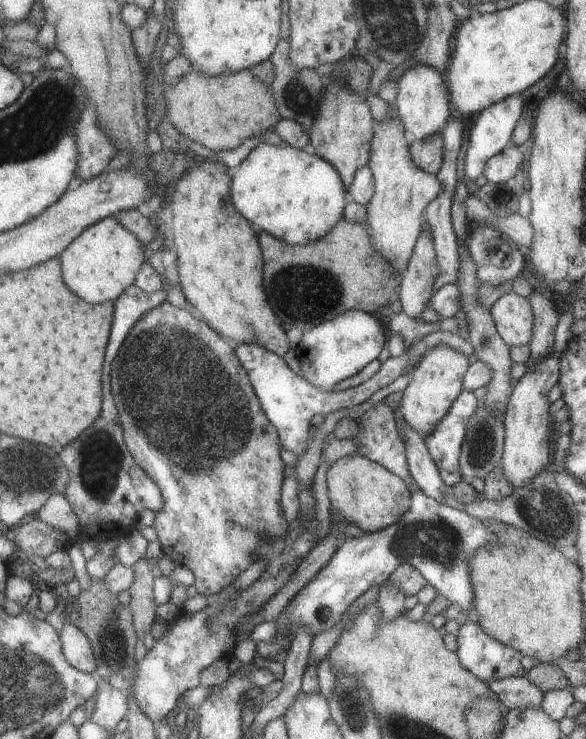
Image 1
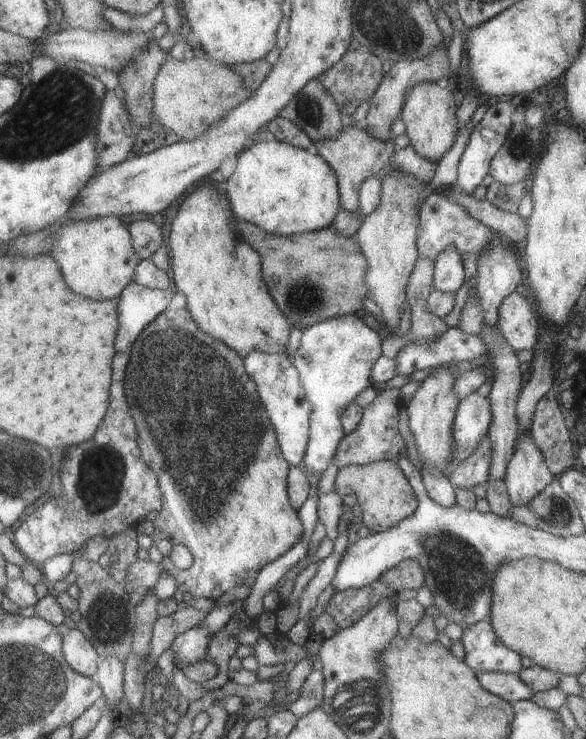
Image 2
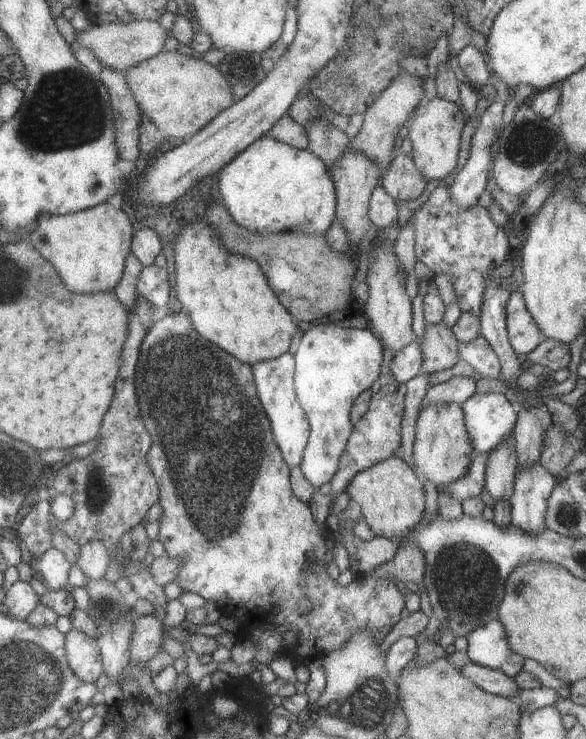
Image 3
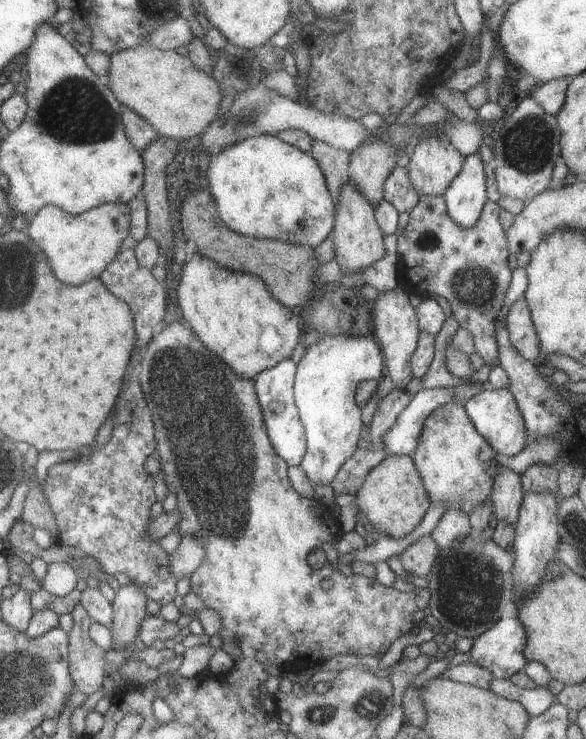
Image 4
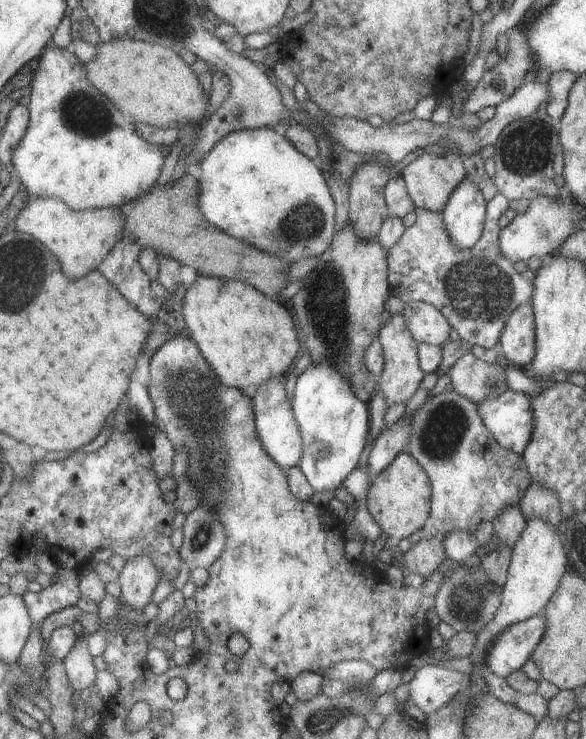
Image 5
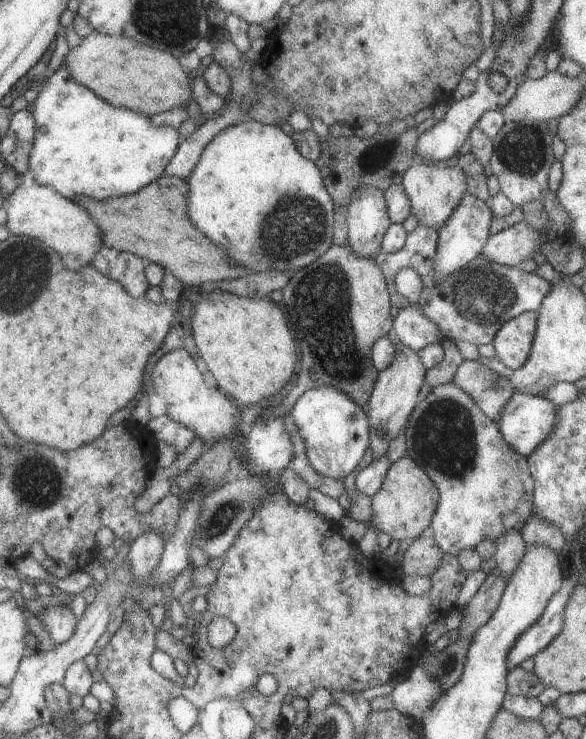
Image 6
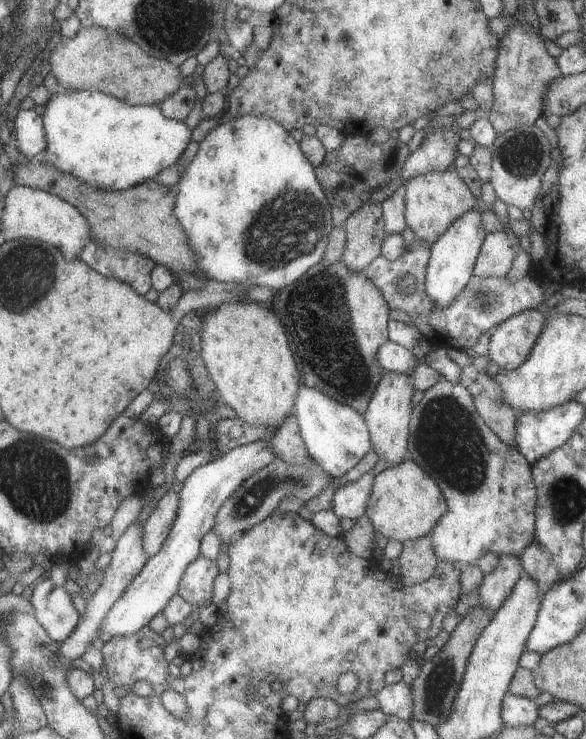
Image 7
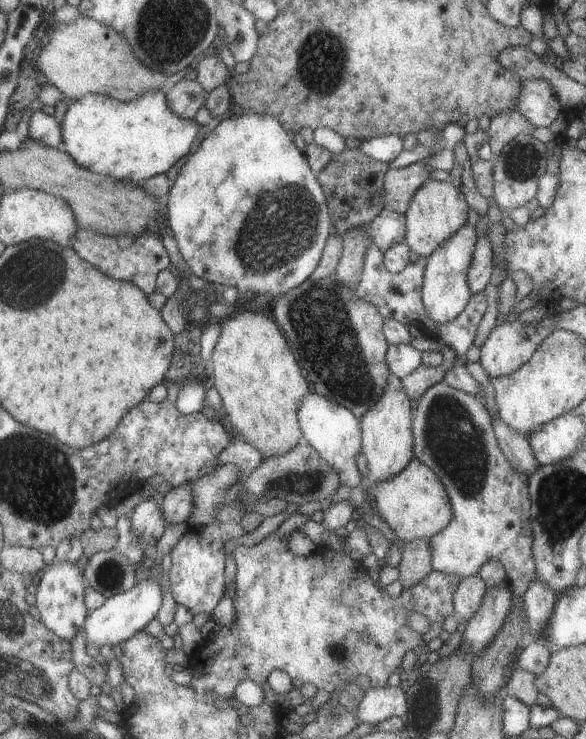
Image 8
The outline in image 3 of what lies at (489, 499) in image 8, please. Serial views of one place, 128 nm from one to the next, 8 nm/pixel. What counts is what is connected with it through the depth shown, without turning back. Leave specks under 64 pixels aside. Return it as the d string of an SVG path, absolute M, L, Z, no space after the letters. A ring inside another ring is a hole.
M424 403L417 416L416 440L413 444L413 457L417 469L437 487L445 487L468 470L473 446L465 429L465 416L458 403Z

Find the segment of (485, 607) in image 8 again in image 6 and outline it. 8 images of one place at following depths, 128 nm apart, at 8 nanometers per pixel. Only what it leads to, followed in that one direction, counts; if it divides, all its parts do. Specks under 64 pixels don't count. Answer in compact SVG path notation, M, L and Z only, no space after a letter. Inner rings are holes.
M508 529L496 540L495 559L501 575L507 580L511 579L521 556L525 551L525 540L522 533L516 529Z

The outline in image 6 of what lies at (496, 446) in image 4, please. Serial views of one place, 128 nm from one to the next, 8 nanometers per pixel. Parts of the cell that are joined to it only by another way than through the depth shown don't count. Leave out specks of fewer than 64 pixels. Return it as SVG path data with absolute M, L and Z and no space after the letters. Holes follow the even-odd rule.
M516 391L504 404L497 420L501 435L507 443L522 456L527 458L535 448L552 432L556 424L557 408L553 402L540 395L529 395Z

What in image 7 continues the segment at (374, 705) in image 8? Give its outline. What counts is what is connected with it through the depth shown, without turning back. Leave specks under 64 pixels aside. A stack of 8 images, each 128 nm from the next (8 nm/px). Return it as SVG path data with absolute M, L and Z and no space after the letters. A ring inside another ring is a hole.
M404 681L386 684L375 696L386 715L397 716L409 722L413 718L413 692L411 686Z

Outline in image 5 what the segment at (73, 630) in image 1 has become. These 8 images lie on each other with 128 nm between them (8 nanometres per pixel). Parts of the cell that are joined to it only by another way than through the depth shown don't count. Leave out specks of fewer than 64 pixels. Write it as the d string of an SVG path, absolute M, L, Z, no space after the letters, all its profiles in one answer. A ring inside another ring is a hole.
M78 639L63 660L70 684L79 693L85 688L90 690L96 686L98 670L94 667L87 641L87 639Z

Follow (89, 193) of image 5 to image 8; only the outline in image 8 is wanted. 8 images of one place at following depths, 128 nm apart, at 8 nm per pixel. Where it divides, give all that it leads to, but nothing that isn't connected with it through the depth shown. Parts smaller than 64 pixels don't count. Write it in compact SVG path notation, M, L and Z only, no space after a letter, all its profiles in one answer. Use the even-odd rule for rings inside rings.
M148 90L130 102L90 94L68 105L61 123L66 146L62 150L90 172L140 184L157 174L167 174L182 156L189 154L200 135L200 126L172 112L164 90Z

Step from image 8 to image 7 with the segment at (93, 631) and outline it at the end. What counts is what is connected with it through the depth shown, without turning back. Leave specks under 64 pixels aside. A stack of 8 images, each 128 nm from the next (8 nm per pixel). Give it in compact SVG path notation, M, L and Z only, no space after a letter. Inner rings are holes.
M260 439L254 442L236 447L228 451L225 455L216 455L215 460L201 465L194 469L193 472L183 481L183 488L179 492L179 505L176 518L172 524L172 528L168 533L167 539L162 544L161 549L150 557L145 567L134 577L131 585L124 591L124 594L113 604L111 611L103 620L101 632L108 632L111 636L131 635L138 632L143 626L148 625L150 620L158 614L164 612L167 608L168 600L177 593L180 582L179 567L187 566L194 562L200 555L200 542L208 532L213 529L216 515L219 513L225 500L247 479L260 469L268 466L274 459L278 458L274 455L271 440Z

